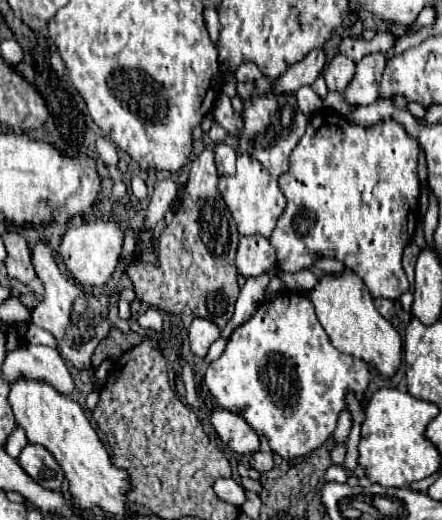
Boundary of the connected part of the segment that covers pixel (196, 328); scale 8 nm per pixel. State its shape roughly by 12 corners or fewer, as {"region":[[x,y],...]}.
{"region":[[194,318],[188,328],[190,348],[204,358],[220,330],[206,318]]}

